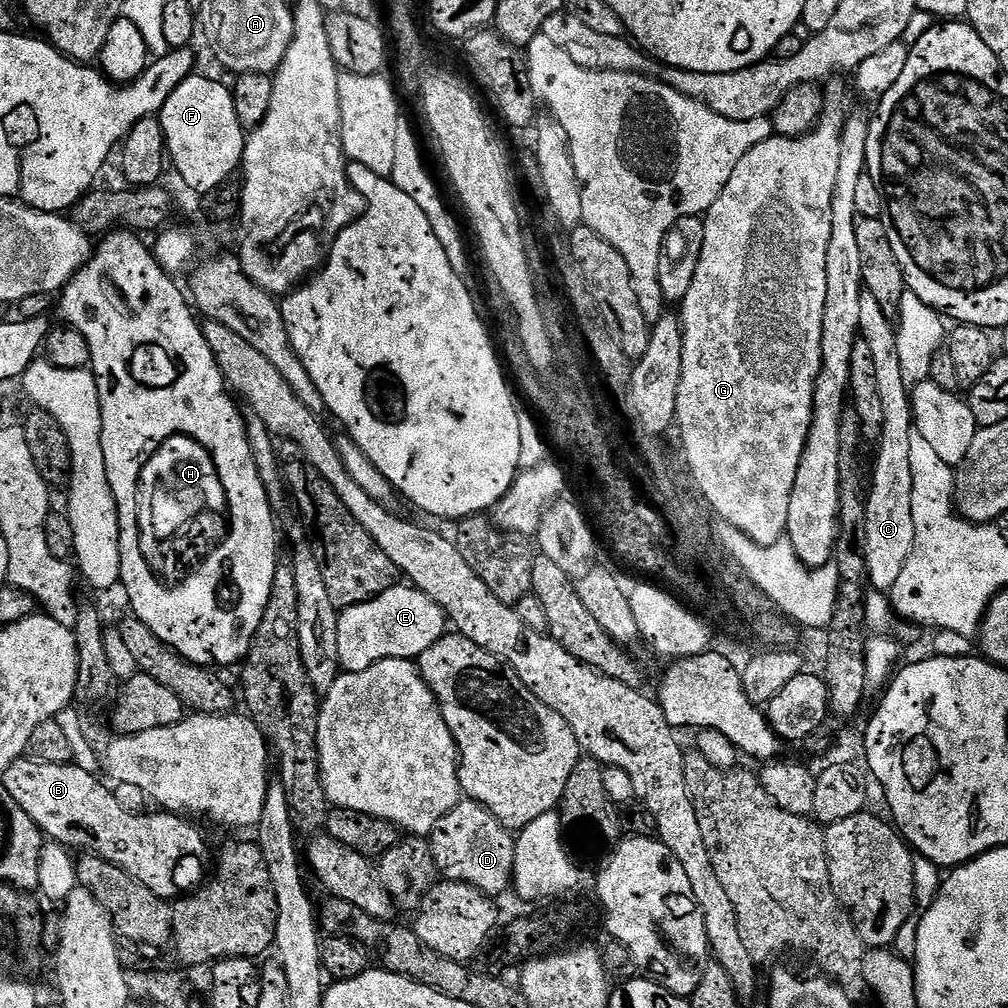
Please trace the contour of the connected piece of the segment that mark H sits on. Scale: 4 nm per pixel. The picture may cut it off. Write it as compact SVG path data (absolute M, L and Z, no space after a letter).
M180 428L168 432L168 436L160 436L160 440L152 444L152 452L144 456L144 464L140 464L140 472L136 472L136 484L132 484L132 506L136 507L136 545L142 546L140 560L144 560L148 576L152 576L160 588L168 588L168 592L176 592L176 588L172 588L172 584L176 584L172 572L192 572L192 544L228 544L228 536L232 536L232 524L228 521L228 484L224 484L224 476L220 476L216 448L208 448L200 436L180 432Z

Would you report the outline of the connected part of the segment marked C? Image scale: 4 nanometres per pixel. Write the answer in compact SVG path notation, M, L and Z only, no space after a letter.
M867 290L861 291L858 303L858 336L870 346L874 357L877 394L882 400L882 413L885 415L876 448L876 465L872 468L872 480L870 476L870 487L864 501L862 551L867 583L877 593L887 593L895 589L898 574L902 574L902 566L906 566L914 546L914 484L910 474L910 434L914 431L914 421L910 388L902 378L902 362L898 358L893 321L892 324L888 321L889 313Z

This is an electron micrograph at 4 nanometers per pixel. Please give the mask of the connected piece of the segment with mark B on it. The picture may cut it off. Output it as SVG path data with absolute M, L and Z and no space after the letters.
M21 758L3 772L2 786L8 791L10 798L14 798L14 802L18 802L18 806L22 806L26 814L30 814L32 821L40 827L49 841L72 850L84 848L80 850L102 857L167 902L175 901L181 894L193 891L205 879L203 856L207 854L208 848L204 845L203 834L194 825L187 824L184 821L187 819L179 815L163 810L156 810L153 816L122 810L122 806L118 806L116 801L115 791L99 775L80 769L76 763L51 764Z

